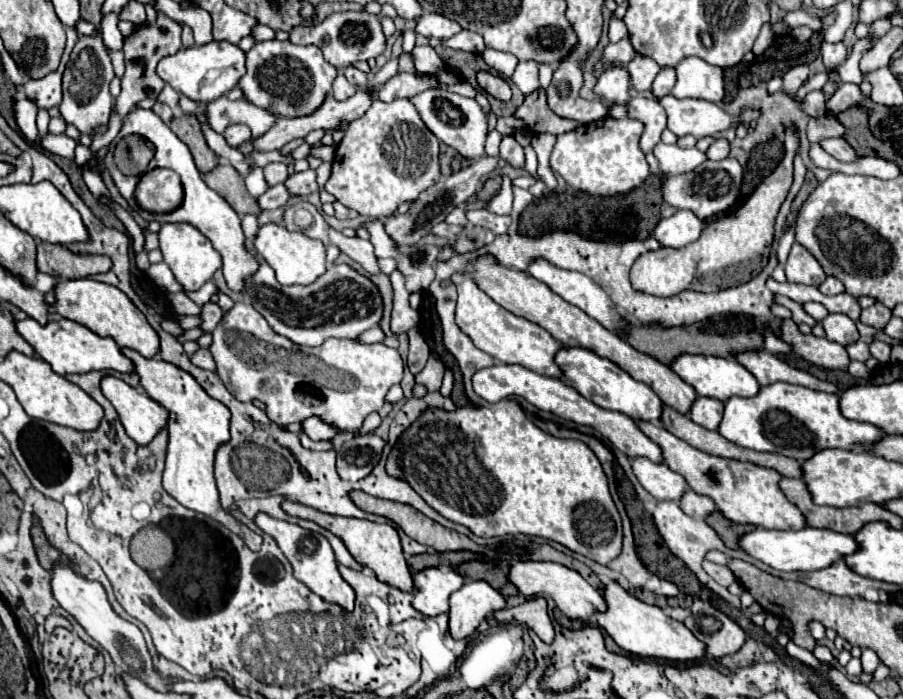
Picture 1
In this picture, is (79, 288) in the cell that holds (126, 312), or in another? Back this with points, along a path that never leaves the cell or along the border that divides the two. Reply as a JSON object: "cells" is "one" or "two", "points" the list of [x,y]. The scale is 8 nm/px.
{"cells":"one","points":[[118,299]]}

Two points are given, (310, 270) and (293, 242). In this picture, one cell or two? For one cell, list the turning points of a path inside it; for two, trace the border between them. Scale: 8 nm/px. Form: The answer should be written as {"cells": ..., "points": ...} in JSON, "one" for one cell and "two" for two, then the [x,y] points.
{"cells":"one","points":[[301,258]]}

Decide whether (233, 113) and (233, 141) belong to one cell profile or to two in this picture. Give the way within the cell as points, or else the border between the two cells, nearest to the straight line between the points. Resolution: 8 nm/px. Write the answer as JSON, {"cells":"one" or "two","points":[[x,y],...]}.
{"cells":"two","points":[[223,134],[225,128],[228,128],[230,125],[244,124],[245,126],[249,127],[249,130],[251,130],[251,137]]}

